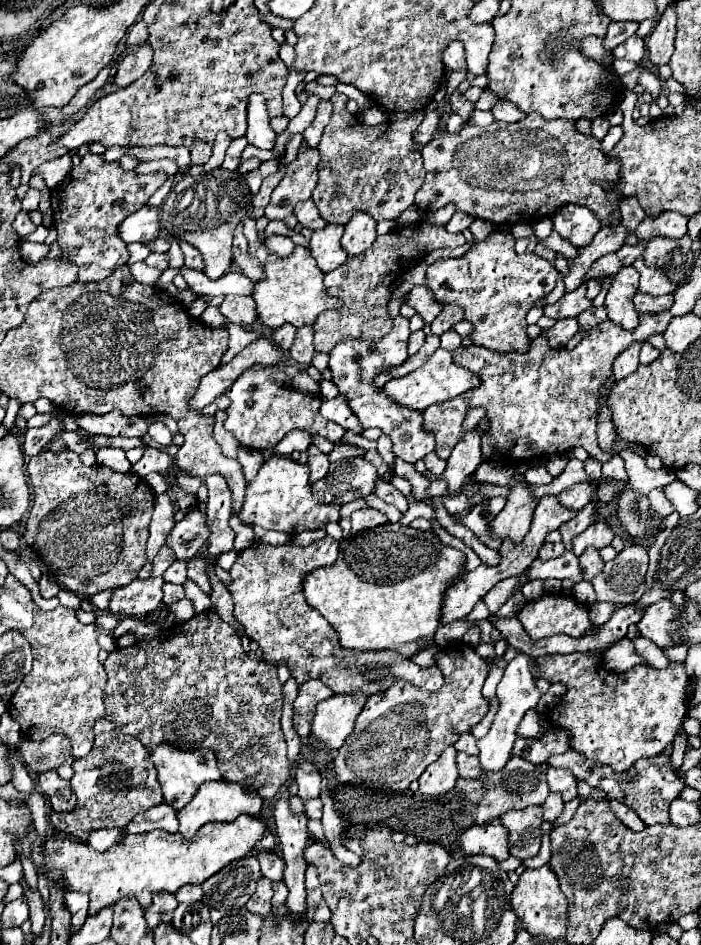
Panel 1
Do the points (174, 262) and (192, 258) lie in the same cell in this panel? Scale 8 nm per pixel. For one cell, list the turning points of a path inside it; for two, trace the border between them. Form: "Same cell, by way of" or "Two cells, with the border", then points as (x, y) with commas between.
Two cells, with the border (179, 240), (179, 248), (181, 248), (181, 252), (183, 252), (183, 260), (185, 260), (185, 267)

